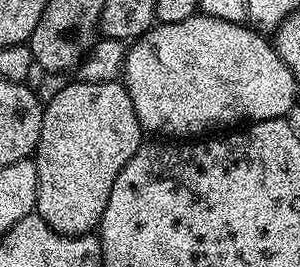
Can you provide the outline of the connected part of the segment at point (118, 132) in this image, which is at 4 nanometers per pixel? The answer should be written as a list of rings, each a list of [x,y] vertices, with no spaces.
[[[72,81],[72,85],[60,84],[43,107],[41,135],[33,154],[37,167],[35,212],[53,231],[82,237],[98,230],[109,191],[113,191],[121,167],[144,144],[145,130],[133,111],[126,85],[119,81]]]

